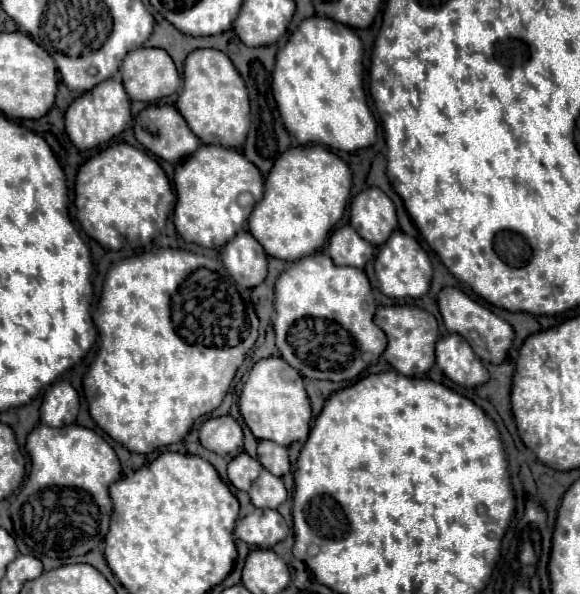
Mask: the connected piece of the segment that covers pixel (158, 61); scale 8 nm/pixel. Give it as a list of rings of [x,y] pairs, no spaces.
[[[160,47],[132,49],[120,67],[126,93],[134,101],[158,101],[178,91],[180,77],[172,57]]]

